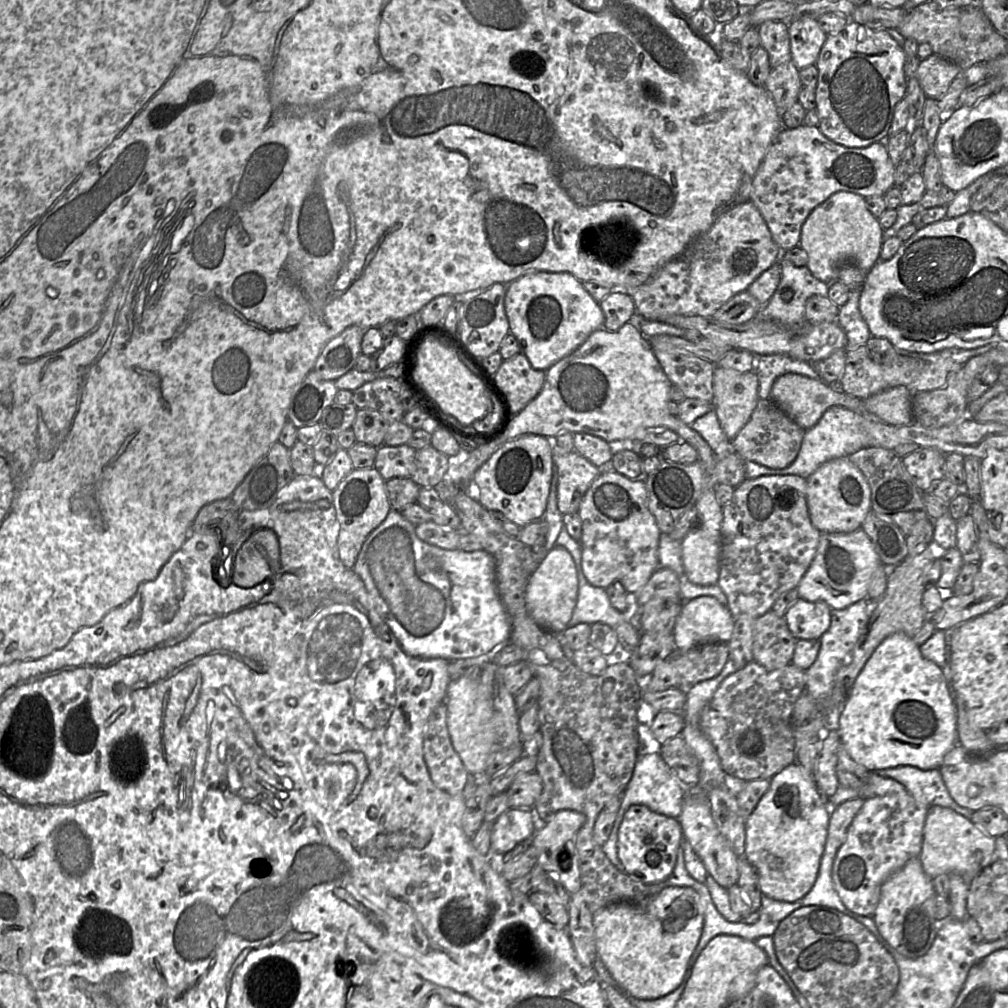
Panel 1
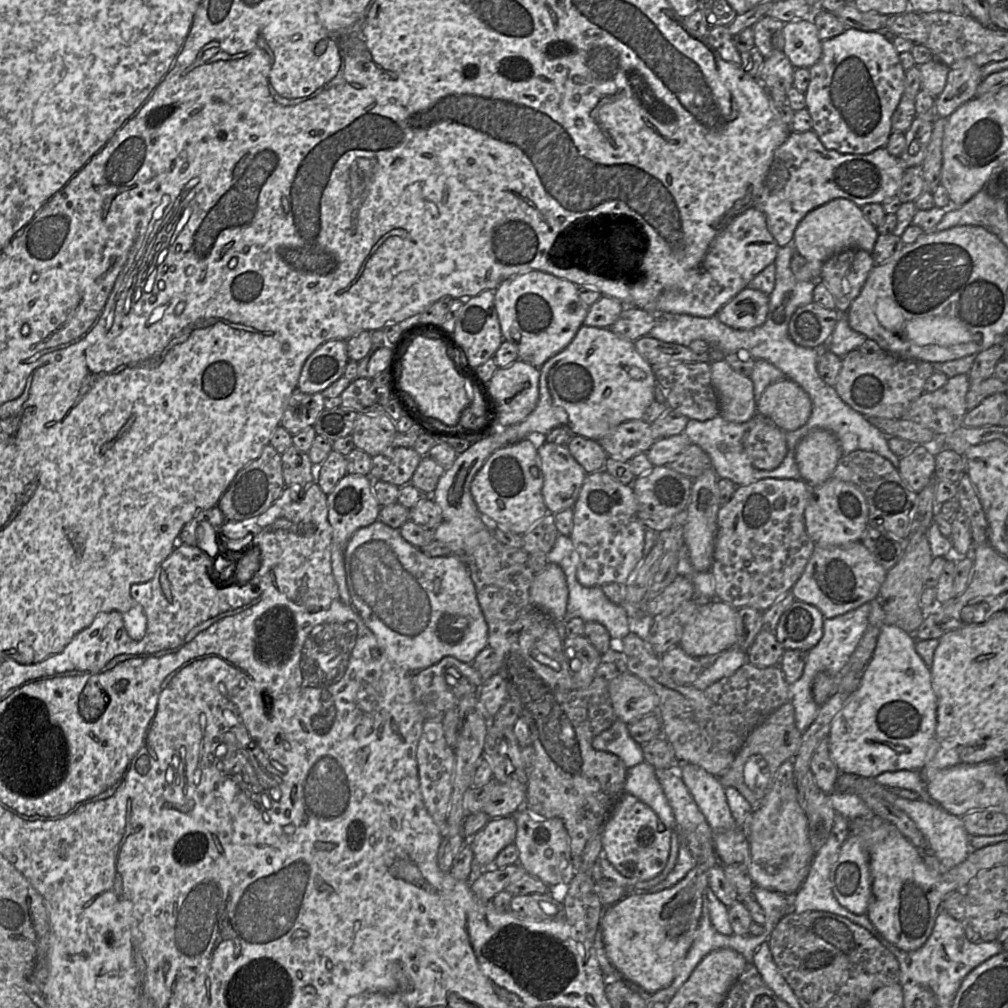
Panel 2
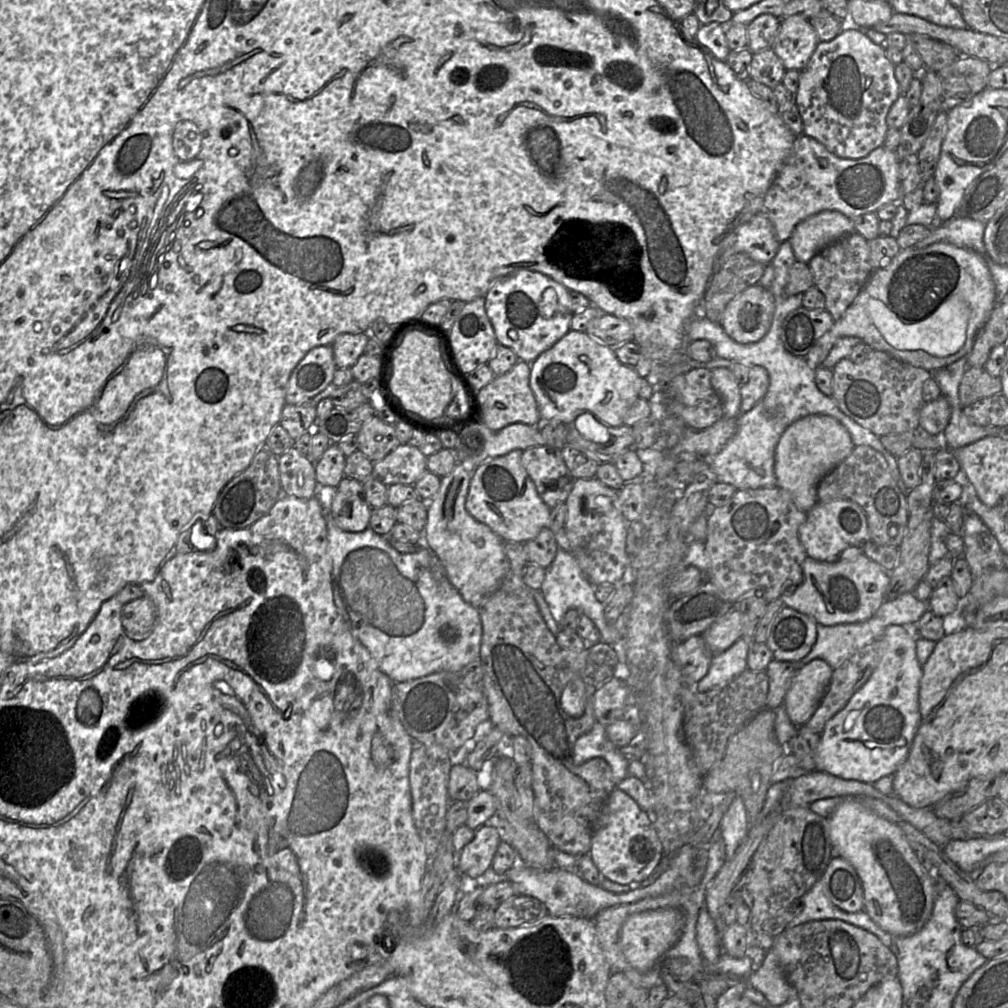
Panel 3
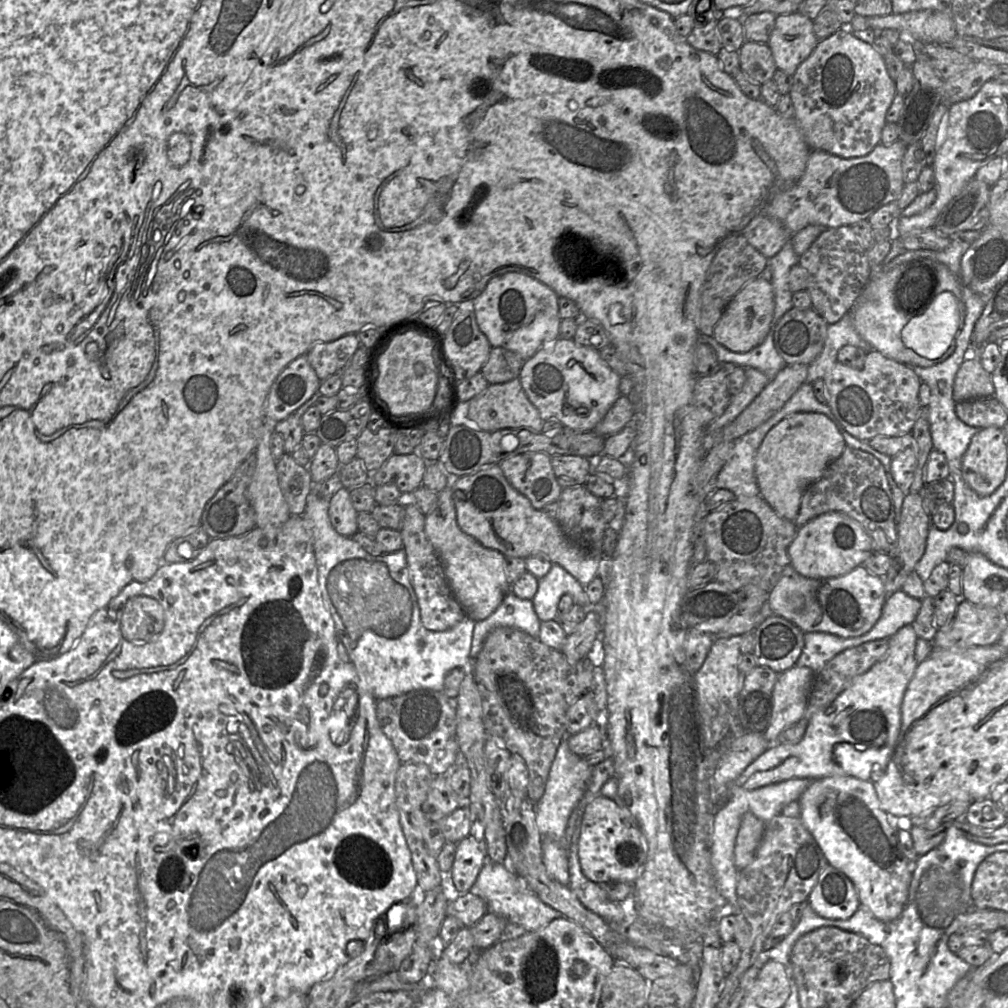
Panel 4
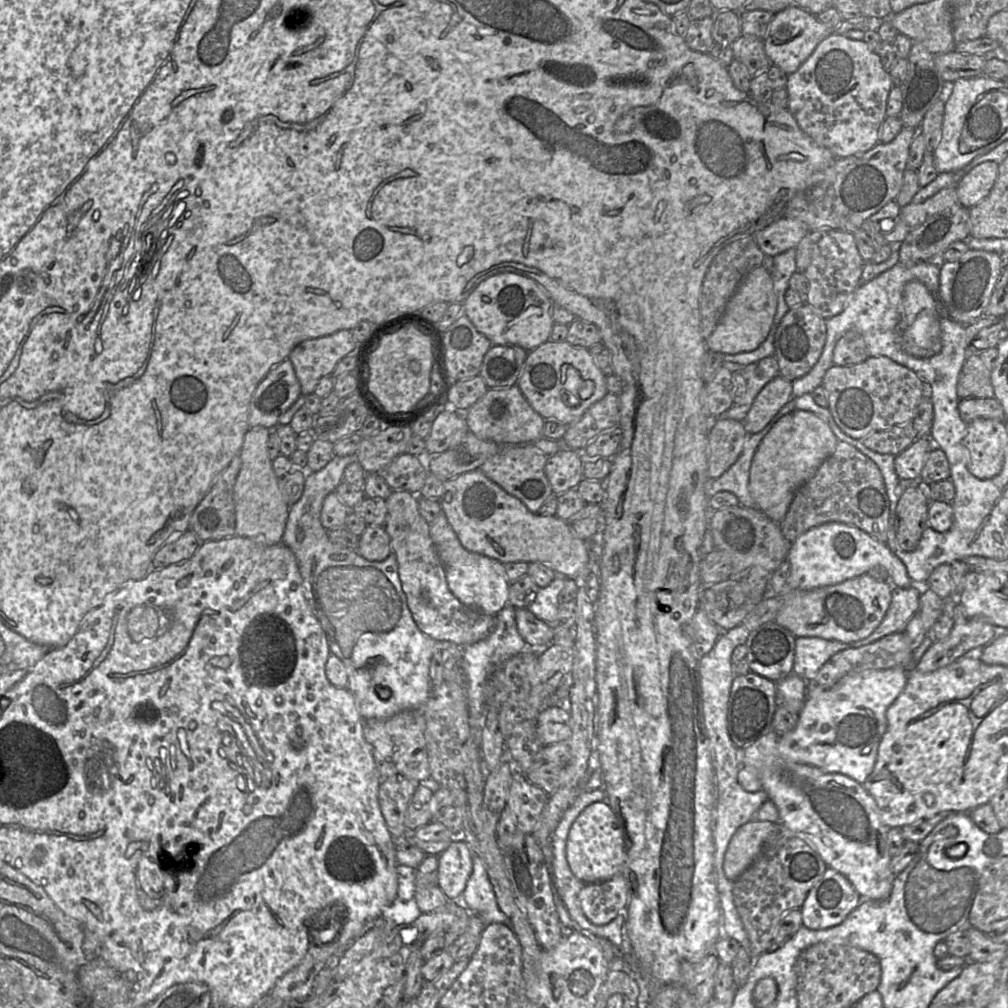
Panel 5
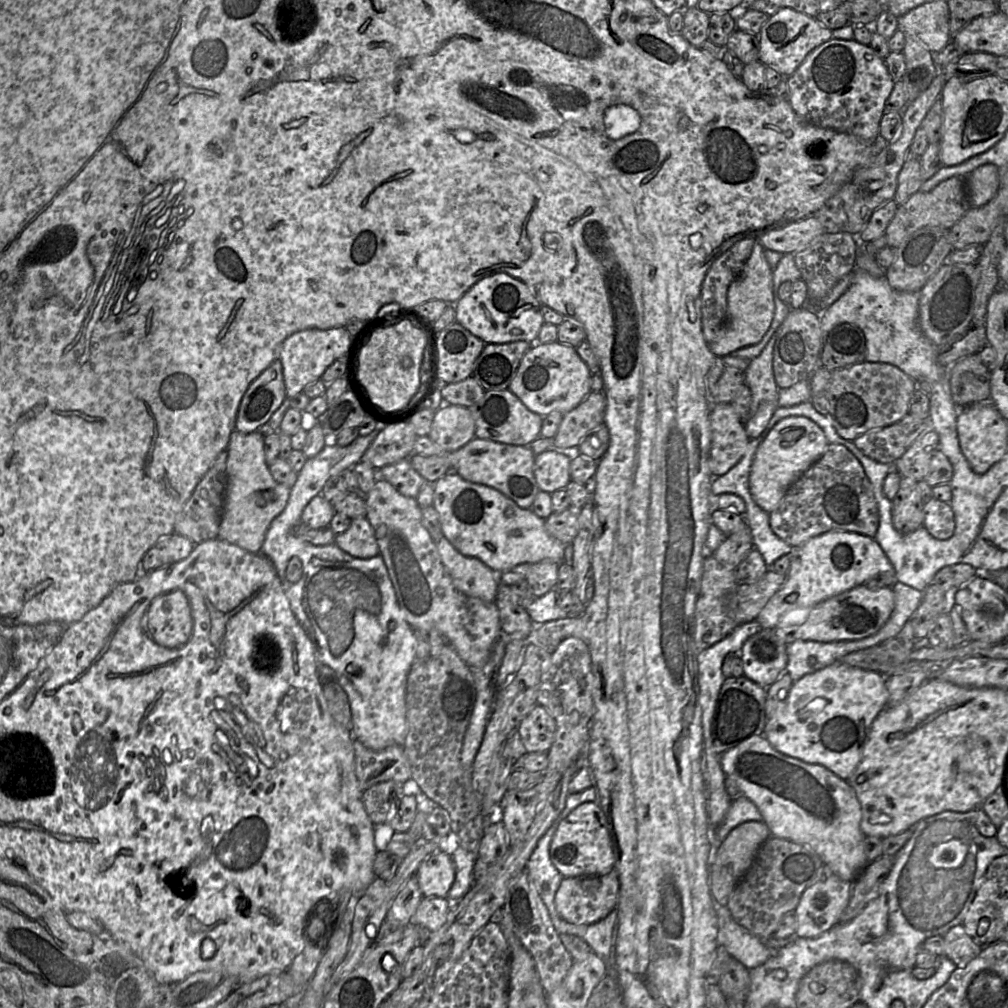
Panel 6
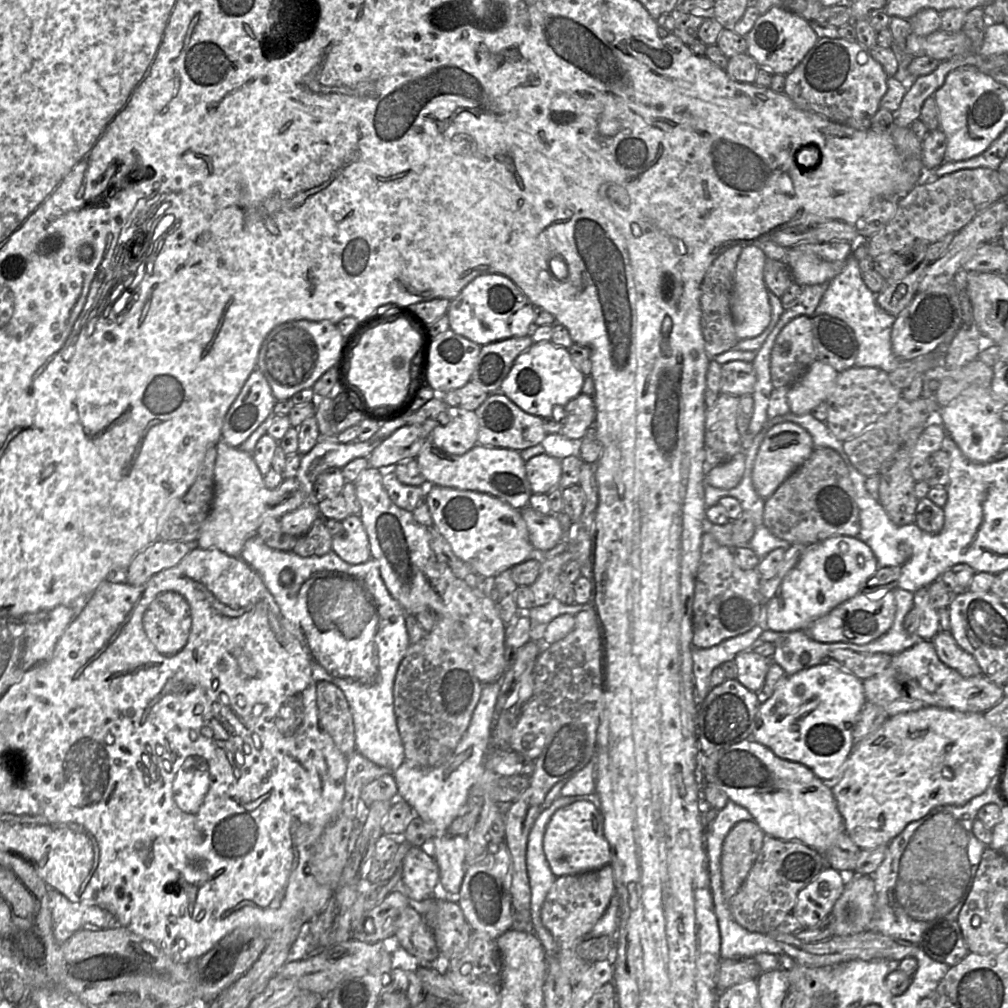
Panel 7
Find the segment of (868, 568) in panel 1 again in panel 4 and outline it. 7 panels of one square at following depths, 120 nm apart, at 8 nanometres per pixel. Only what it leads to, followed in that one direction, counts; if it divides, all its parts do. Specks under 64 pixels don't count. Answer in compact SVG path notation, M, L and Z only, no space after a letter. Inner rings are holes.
M861 565L851 572L834 578L813 579L800 575L791 566L786 566L776 585L769 592L769 612L792 622L804 633L823 632L842 638L853 638L867 633L881 616L883 606L888 597L883 579L872 575Z

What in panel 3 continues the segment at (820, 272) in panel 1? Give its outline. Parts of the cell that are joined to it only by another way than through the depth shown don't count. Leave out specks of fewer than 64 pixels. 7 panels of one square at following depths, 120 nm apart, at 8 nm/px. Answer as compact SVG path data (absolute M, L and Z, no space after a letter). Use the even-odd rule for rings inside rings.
M825 210L801 221L789 241L796 261L808 264L825 247L854 232L852 219L838 211Z

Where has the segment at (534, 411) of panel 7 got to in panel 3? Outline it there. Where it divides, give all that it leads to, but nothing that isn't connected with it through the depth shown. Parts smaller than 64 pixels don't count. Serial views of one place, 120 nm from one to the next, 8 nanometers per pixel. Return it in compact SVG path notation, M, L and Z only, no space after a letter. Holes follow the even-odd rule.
M569 330L531 363L530 387L538 404L542 423L559 421L570 425L580 414L589 412L603 423L619 427L623 425L629 408L639 398L640 379L642 378L634 369L619 361L614 348L595 340L587 332Z

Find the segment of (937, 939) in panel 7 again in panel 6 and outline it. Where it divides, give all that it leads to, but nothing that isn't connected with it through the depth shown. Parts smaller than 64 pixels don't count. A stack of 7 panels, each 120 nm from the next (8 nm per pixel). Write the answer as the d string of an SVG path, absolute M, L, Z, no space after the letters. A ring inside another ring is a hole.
M956 925L949 929L943 938L945 941L945 956L957 967L967 965L983 949L971 939L962 925Z

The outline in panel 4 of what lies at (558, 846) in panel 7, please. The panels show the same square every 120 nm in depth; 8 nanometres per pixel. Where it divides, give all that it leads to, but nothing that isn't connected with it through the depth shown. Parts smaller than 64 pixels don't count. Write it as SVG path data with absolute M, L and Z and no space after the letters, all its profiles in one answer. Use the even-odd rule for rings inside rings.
M601 794L586 806L580 825L578 856L581 870L589 880L633 883L642 874L647 855L647 839L627 808Z

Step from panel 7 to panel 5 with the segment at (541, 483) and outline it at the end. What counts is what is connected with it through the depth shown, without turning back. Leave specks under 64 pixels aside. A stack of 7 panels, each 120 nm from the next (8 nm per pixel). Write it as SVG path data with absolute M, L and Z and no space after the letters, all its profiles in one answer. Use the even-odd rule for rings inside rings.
M562 448L548 456L545 474L555 495L576 488L583 477L583 452Z

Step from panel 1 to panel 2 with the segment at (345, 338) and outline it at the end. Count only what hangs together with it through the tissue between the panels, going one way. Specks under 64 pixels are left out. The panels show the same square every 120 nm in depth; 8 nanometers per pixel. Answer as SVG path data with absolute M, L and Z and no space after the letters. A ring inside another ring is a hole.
M347 340L323 343L305 361L297 389L307 394L321 393L343 376L349 361Z

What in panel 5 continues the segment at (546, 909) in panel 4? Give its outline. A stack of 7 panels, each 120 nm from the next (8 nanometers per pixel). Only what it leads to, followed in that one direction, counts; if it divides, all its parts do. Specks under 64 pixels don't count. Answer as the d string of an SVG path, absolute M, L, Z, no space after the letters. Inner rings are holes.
M473 855L472 872L458 900L462 901L471 913L479 915L486 925L507 924L507 918L497 904L485 865L478 856Z

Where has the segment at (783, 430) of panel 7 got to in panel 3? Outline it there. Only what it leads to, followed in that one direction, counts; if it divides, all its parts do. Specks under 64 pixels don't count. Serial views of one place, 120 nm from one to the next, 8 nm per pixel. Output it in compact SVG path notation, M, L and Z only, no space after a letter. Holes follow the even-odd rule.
M823 414L802 417L786 428L776 445L774 462L776 486L791 496L800 511L808 513L817 504L817 487L821 479L847 458L854 447L848 431L834 417Z

